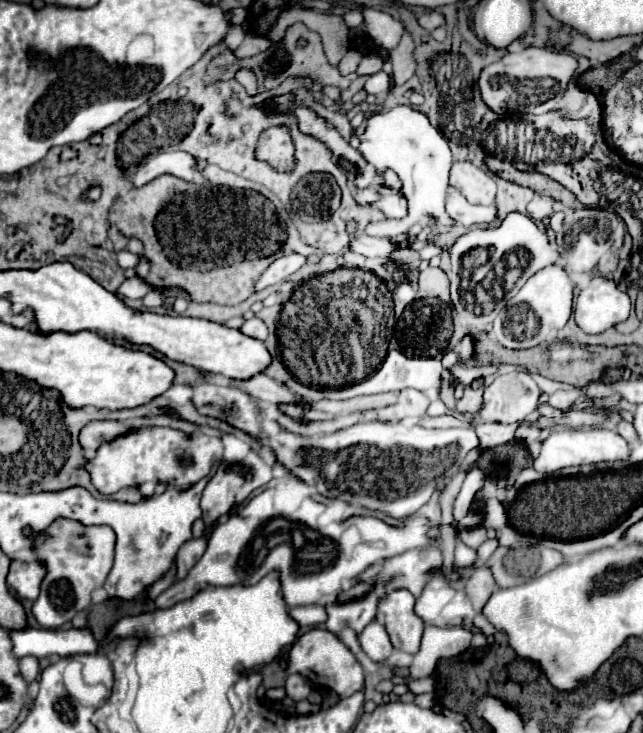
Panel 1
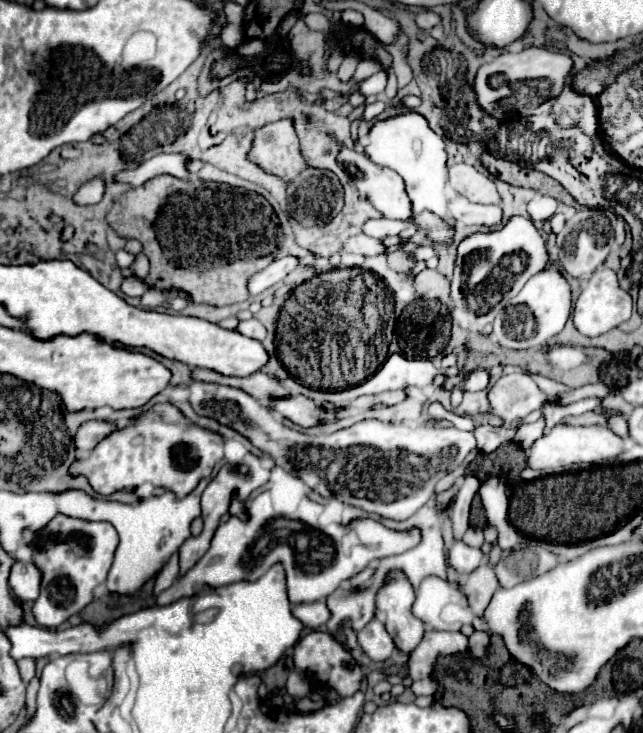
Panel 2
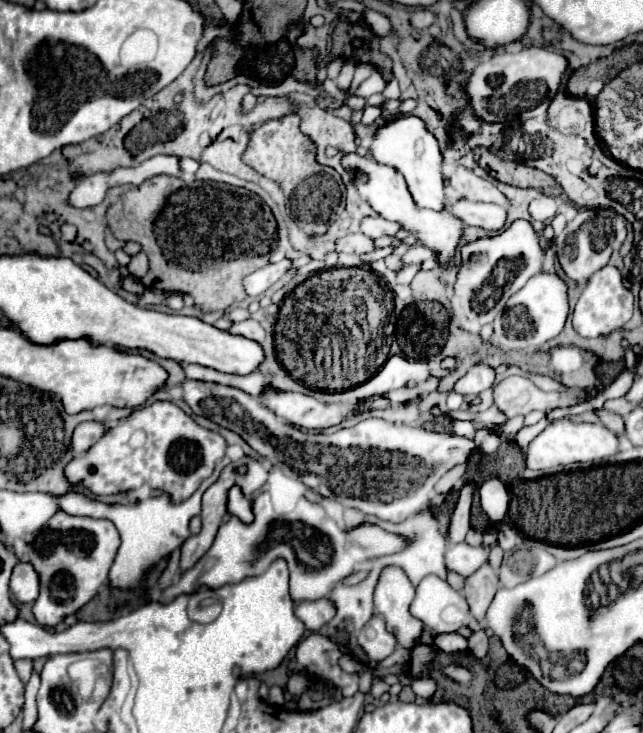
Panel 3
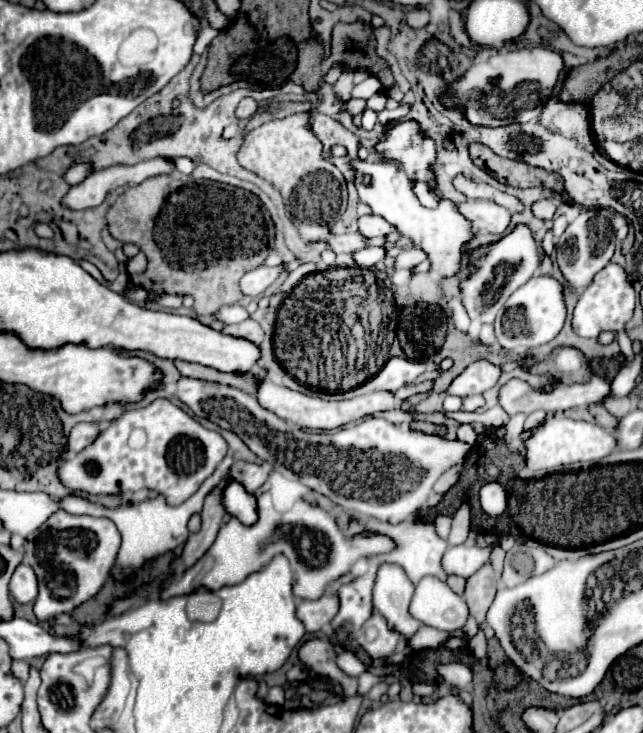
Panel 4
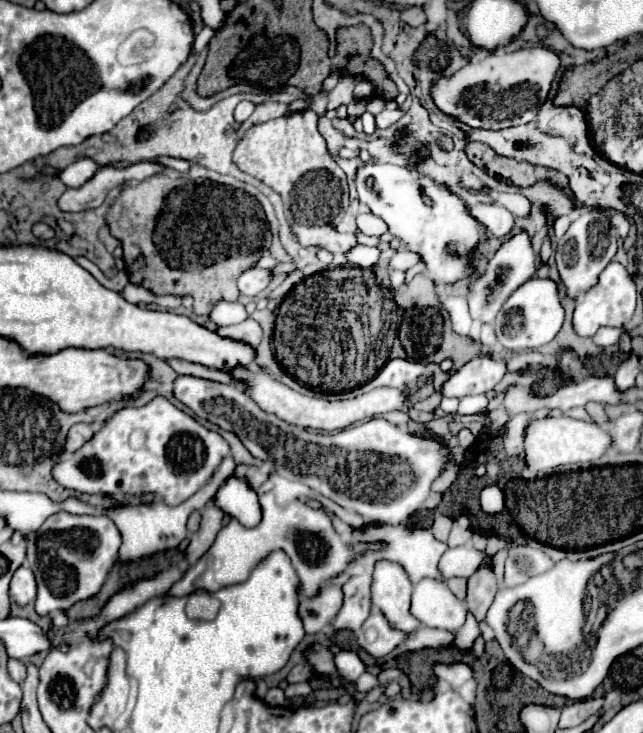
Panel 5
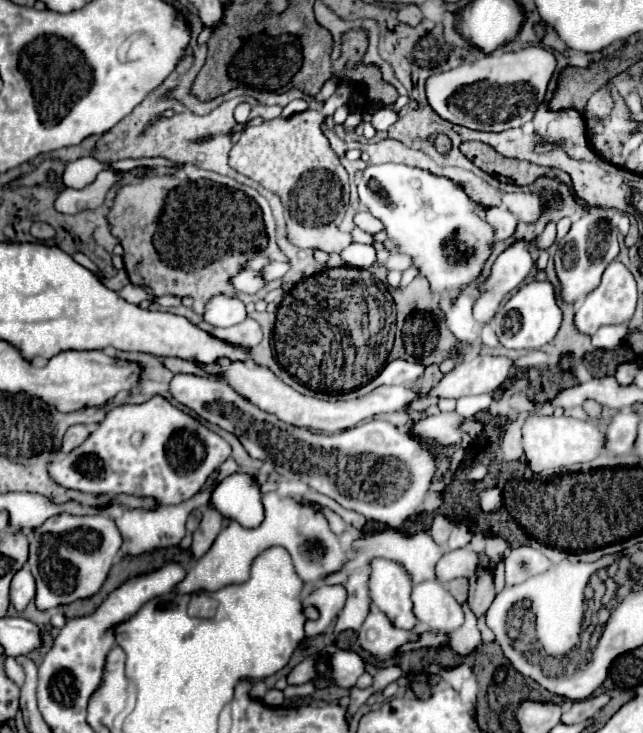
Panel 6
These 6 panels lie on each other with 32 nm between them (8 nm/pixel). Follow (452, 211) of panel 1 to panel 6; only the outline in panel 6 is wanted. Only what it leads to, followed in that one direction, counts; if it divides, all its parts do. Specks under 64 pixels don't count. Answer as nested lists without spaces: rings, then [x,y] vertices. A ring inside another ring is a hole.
[[[490,206],[486,212],[482,212],[480,216],[484,216],[494,228],[496,228],[496,238],[498,240],[508,240],[514,232],[516,232],[516,226],[518,226],[518,220],[506,210],[506,208],[496,208],[496,206]]]

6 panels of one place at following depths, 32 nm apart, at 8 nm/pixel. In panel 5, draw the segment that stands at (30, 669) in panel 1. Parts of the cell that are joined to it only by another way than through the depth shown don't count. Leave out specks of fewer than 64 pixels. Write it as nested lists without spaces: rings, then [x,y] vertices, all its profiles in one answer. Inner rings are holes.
[[[10,658],[10,660],[8,660],[8,674],[10,674],[10,678],[12,678],[14,682],[22,684],[24,678],[26,678],[24,662],[22,662],[22,660],[14,660],[14,658]]]

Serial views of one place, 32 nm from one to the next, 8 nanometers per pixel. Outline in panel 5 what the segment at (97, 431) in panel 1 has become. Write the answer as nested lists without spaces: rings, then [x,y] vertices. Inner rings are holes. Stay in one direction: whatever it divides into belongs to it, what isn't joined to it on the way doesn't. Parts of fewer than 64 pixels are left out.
[[[74,424],[68,430],[66,442],[64,442],[64,454],[76,452],[84,442],[88,442],[92,438],[92,434],[94,434],[94,428],[90,424]]]

